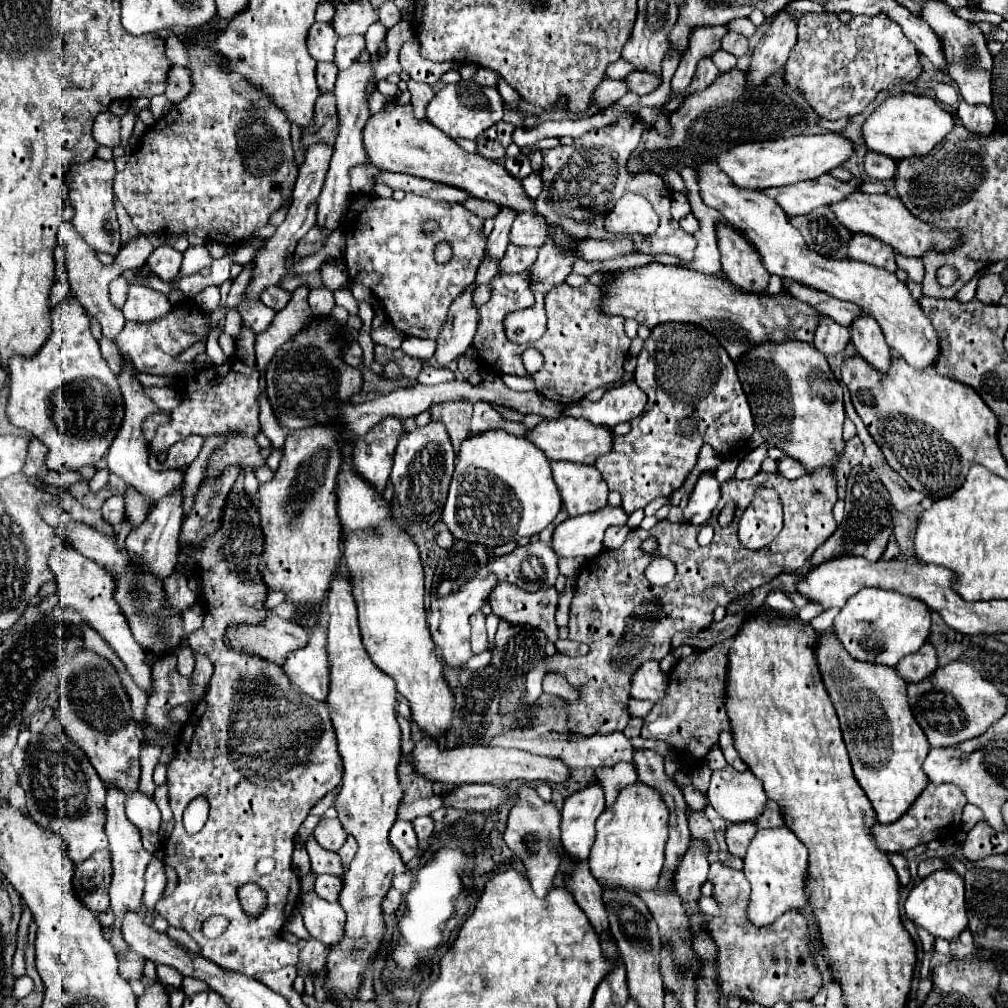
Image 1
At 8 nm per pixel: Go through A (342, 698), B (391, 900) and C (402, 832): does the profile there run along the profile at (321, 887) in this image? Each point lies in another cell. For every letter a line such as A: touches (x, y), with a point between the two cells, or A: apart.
A: touches (341, 888)
B: apart
C: apart

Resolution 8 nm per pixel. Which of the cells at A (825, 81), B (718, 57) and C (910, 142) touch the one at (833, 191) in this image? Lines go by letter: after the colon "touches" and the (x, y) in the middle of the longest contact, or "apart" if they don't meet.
A: apart
B: apart
C: apart

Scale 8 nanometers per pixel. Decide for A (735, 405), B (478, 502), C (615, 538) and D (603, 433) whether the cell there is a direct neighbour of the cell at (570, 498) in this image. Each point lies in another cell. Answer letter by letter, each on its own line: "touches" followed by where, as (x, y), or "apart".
A: touches (601, 476)
B: touches (555, 483)
C: apart
D: touches (572, 461)

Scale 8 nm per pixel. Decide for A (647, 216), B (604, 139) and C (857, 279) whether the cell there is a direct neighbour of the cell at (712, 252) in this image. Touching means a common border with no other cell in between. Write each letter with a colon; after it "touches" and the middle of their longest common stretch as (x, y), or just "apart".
A: apart
B: touches (679, 257)
C: touches (705, 203)

